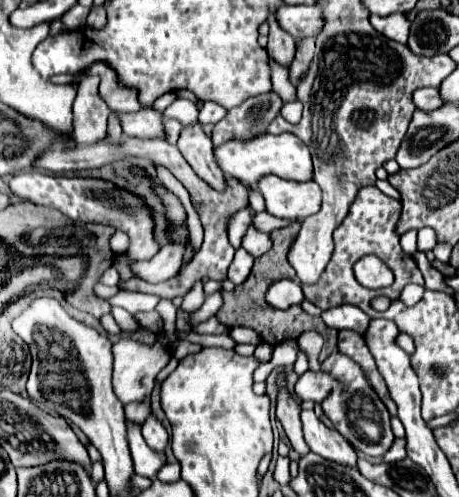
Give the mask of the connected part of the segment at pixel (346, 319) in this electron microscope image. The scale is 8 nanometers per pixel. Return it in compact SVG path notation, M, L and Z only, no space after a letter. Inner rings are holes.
M339 305L339 307L327 309L321 313L321 319L333 329L339 329L339 331L341 329L353 329L359 335L367 333L367 323L371 321L371 317L355 305Z

